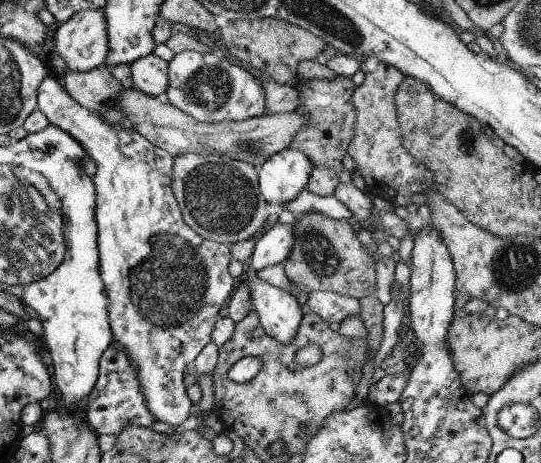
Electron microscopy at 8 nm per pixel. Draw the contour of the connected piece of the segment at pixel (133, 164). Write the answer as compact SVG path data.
M47 76L39 84L36 103L48 123L68 133L96 165L92 182L96 195L98 270L104 291L107 291L107 317L112 339L123 346L124 354L136 365L136 378L152 416L176 427L171 434L179 432L192 407L185 394L183 370L210 341L210 331L218 319L217 311L226 305L235 282L227 272L231 258L229 246L204 240L183 223L170 188L173 161L170 153L149 143L129 126L103 121L99 115L72 100L53 77Z

